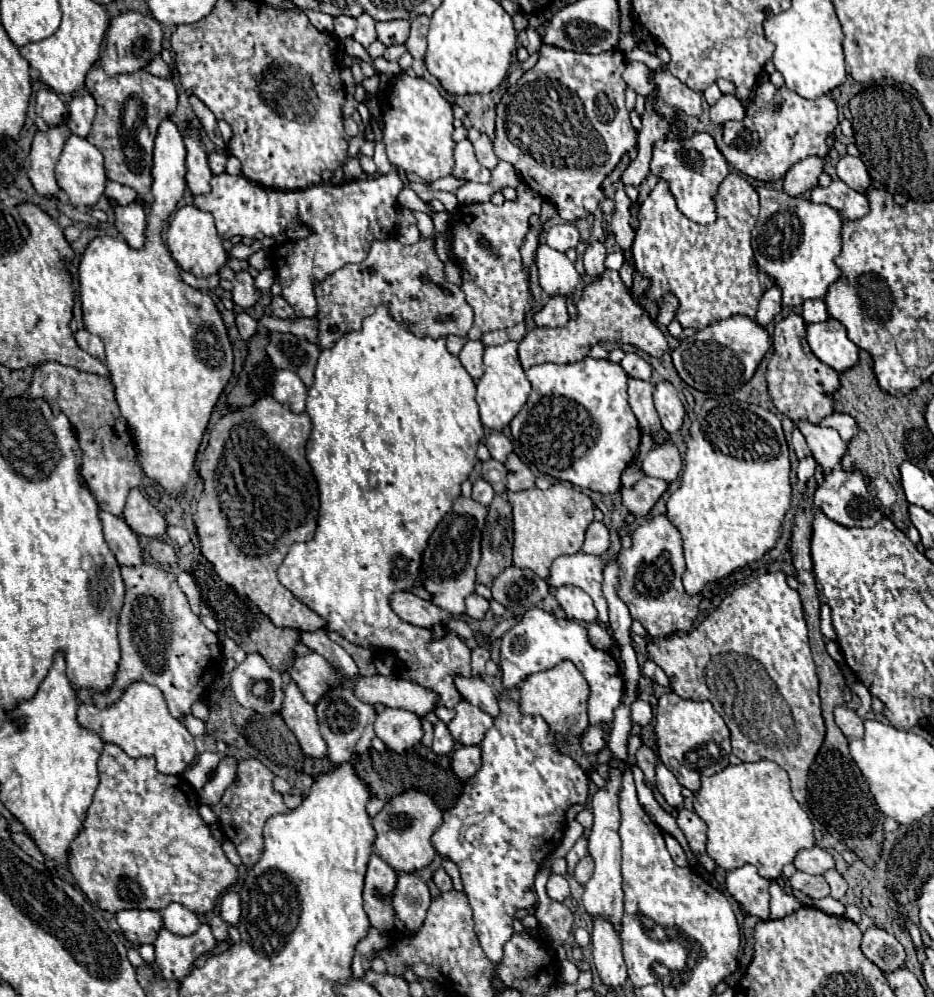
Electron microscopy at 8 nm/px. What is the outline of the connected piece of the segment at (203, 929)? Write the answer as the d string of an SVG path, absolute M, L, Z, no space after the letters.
M203 922L199 930L191 936L179 936L163 928L155 940L155 970L161 972L163 978L183 980L189 972L193 962L215 948L215 938L211 928Z

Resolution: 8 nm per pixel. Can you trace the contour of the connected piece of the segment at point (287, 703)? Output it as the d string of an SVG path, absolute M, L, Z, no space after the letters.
M291 682L285 690L281 716L289 730L295 734L301 750L309 758L323 758L327 752L327 744L319 734L319 724L315 718L315 706L309 704L301 690Z

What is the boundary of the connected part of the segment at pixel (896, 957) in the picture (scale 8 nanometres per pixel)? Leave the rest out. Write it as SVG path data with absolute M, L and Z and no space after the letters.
M869 928L863 934L861 950L881 972L895 972L905 966L905 948L881 928Z

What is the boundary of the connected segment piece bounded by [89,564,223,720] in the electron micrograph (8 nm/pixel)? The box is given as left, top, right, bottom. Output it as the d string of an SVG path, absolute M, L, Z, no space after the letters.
M157 564L121 566L121 578L125 582L125 602L117 630L121 644L119 668L109 690L99 692L89 688L89 696L95 706L107 708L131 682L143 680L163 692L169 712L181 720L183 714L191 712L191 704L203 698L209 682L213 682L213 674L223 666L217 634L205 628L205 624L193 614L173 572Z

